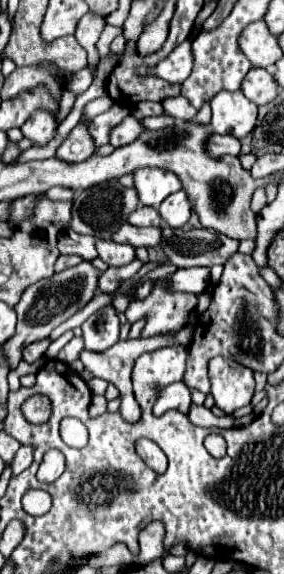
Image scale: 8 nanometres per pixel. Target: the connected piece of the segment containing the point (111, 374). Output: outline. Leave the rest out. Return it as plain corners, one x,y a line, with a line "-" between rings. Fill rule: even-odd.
195,312
191,314
193,320
189,318
187,326
183,326
179,332
173,332
173,334
161,334
161,336
153,336
153,338
137,338
137,340
125,340
125,342
117,342
113,348
109,348
107,352
101,352
101,354
95,354
95,352
89,352
89,350
83,350
81,352
81,362
85,364
85,368
89,372
93,372
93,376
97,378
103,378
107,380
109,384
113,384
117,390
119,390
119,396
121,396
121,406
119,406
119,412
121,416
131,422
131,420
139,420
139,404
135,402
133,398
133,392
131,392
131,370
133,370
133,364
135,360
141,356
141,352
151,352
151,350
157,350
157,348
163,348
163,346
187,346
189,340
191,340
191,334
193,334
193,328
197,324
197,316

